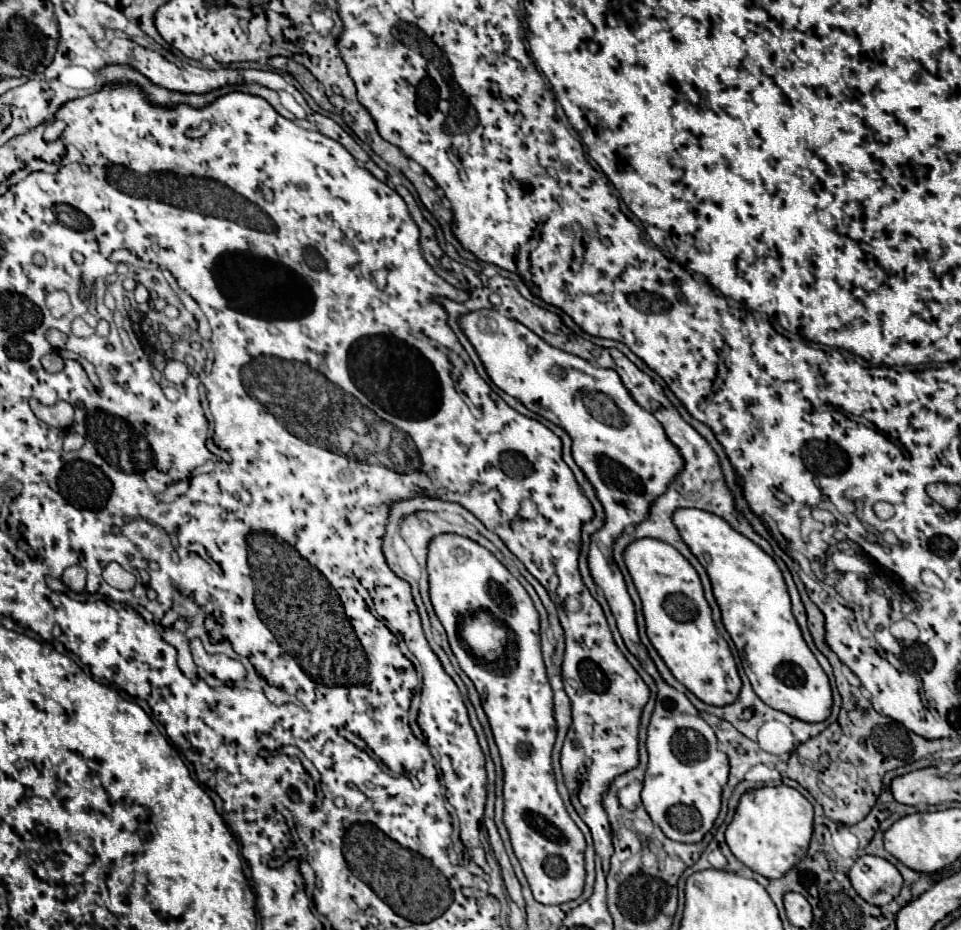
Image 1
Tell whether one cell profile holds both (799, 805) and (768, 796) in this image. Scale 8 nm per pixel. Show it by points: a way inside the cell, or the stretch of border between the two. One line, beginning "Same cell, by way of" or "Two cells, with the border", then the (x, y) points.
Same cell, by way of (784, 802)

